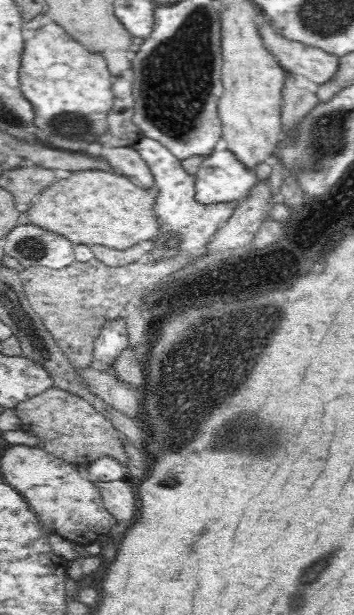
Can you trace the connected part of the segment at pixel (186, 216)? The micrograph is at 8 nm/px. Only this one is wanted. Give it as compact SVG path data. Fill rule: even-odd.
M142 137L133 144L133 147L141 154L141 158L147 163L154 177L157 194L152 208L158 220L160 220L161 234L152 240L154 244L160 244L174 234L181 234L181 244L176 248L179 254L198 253L210 242L216 229L224 224L225 220L231 215L235 202L231 204L214 204L204 206L197 204L193 199L195 176L188 174L181 166L180 161L176 161L165 146L159 142Z

